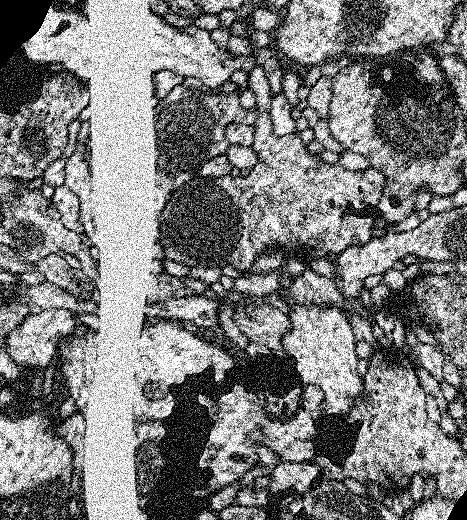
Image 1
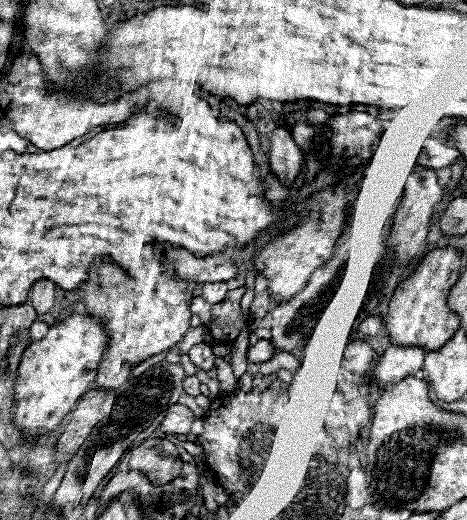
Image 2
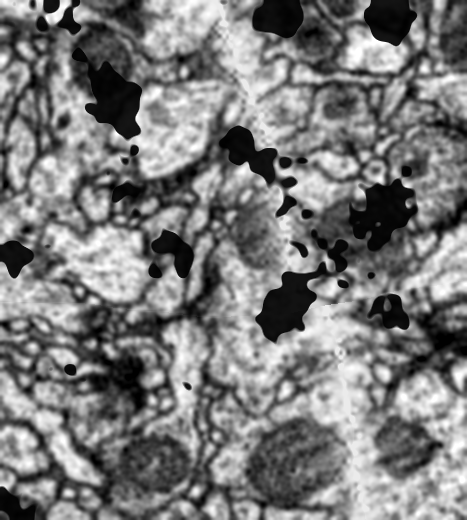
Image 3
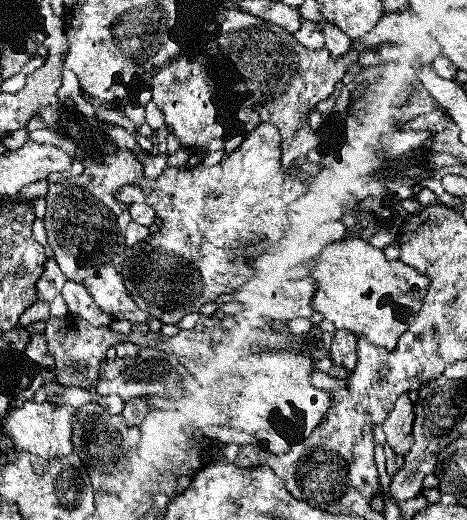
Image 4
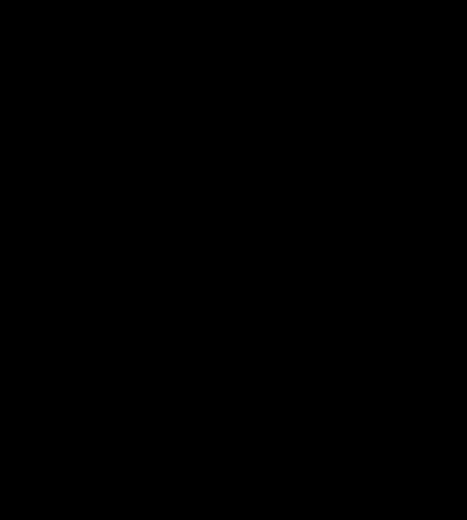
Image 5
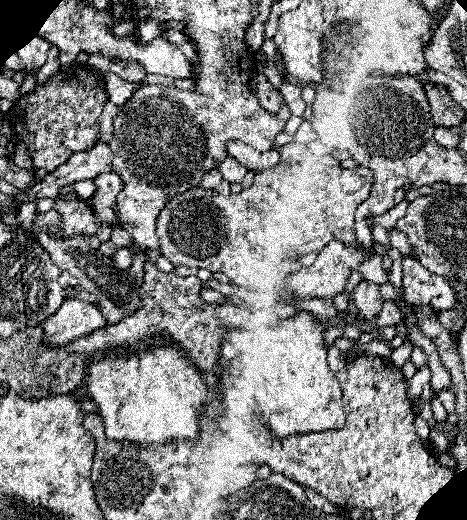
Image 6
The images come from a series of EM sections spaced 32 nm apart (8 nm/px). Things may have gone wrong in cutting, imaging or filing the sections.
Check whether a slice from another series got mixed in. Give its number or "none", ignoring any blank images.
2

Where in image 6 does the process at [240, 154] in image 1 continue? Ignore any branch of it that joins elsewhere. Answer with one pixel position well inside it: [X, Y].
[231, 169]

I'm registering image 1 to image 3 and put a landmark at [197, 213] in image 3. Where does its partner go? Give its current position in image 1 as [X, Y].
[233, 305]

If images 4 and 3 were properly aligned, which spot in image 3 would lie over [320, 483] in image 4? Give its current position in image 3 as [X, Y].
[102, 53]

